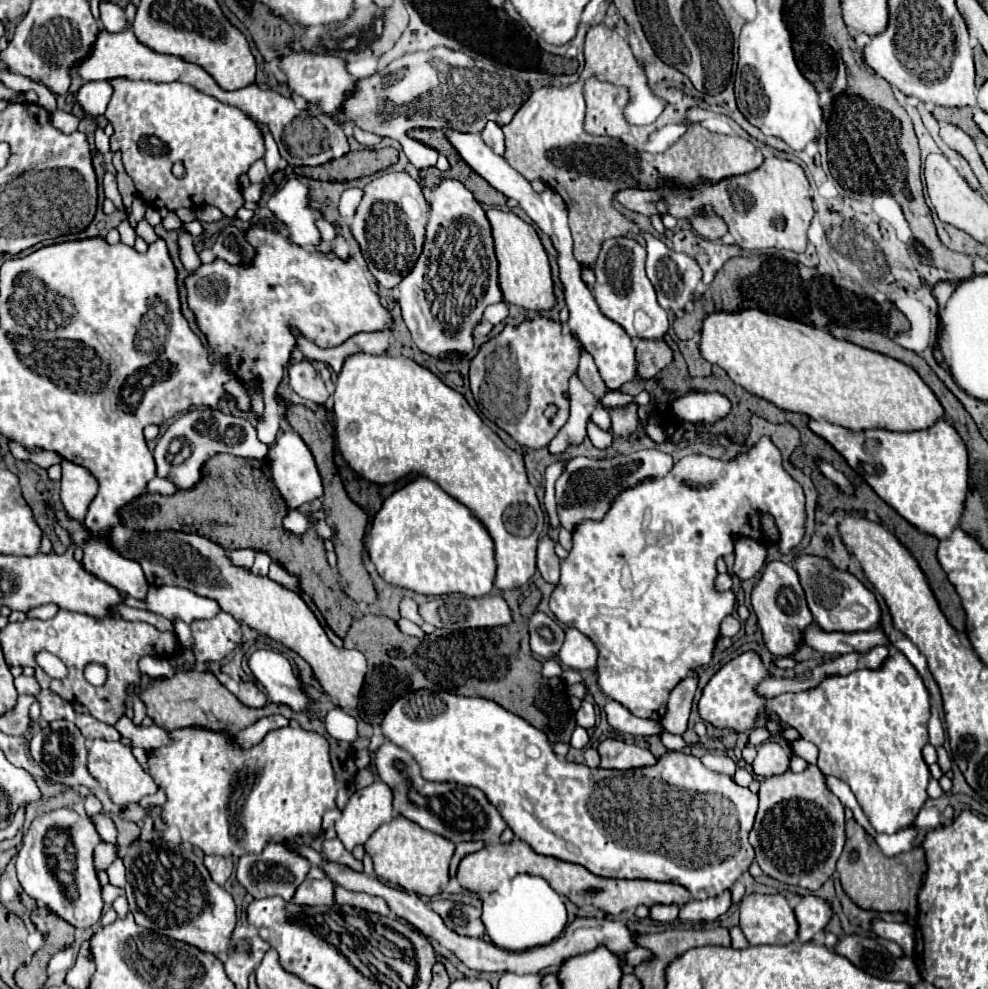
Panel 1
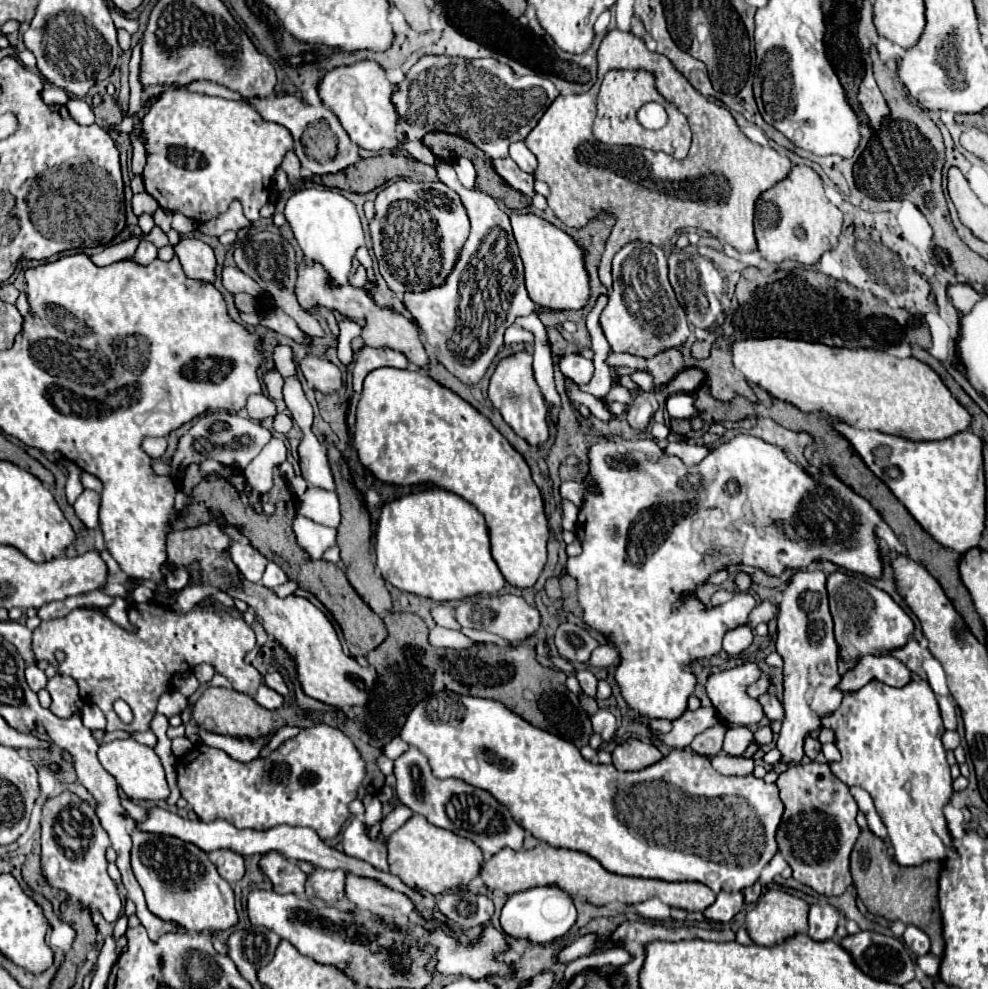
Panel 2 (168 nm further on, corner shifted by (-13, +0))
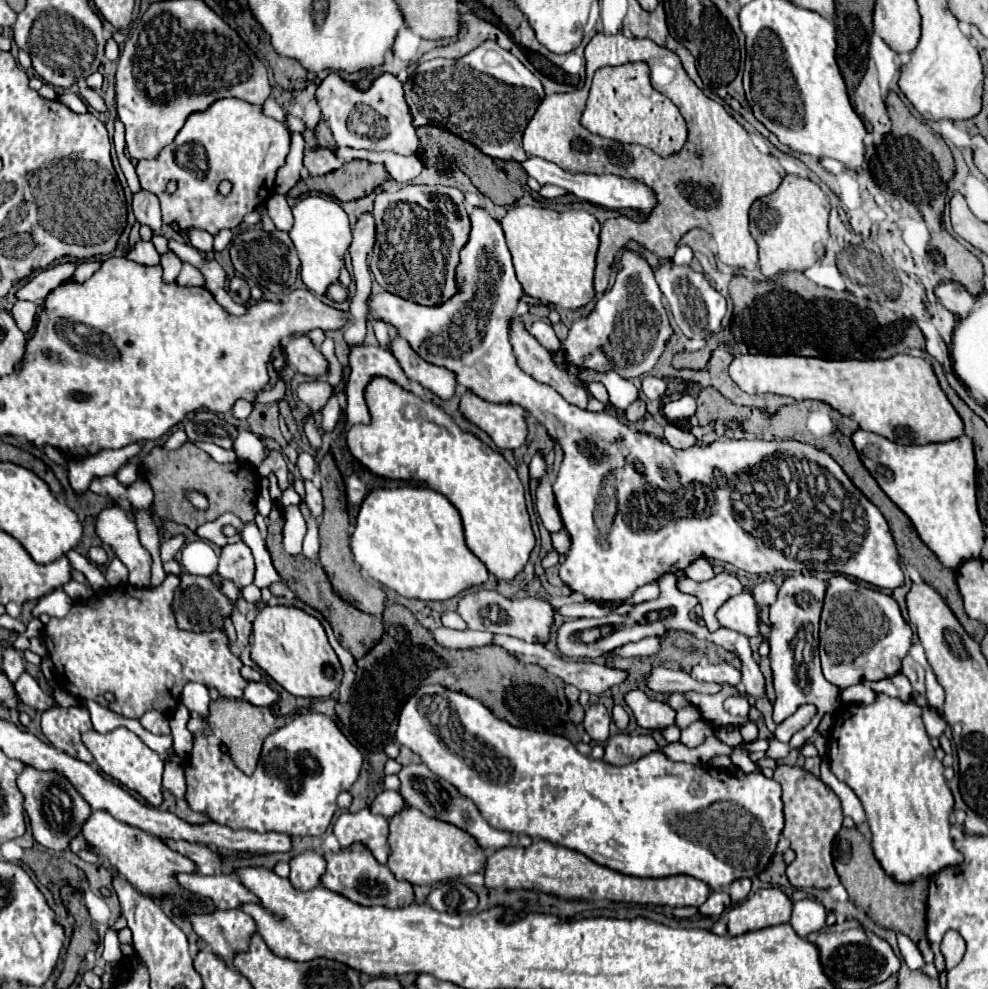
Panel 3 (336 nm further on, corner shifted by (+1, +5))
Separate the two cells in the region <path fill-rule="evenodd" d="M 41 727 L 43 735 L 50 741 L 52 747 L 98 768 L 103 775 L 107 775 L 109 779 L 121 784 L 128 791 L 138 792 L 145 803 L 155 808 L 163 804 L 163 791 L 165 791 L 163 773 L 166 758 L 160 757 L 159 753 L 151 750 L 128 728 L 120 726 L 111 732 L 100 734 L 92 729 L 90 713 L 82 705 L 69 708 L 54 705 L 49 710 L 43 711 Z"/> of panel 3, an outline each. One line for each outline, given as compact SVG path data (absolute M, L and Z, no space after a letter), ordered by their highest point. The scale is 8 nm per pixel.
M54 705L41 717L41 731L52 747L97 768L92 753L82 741L83 733L91 730L92 720L82 705L62 708Z
M124 726L105 734L93 729L88 730L83 733L82 741L92 753L94 763L103 775L107 775L109 779L121 784L128 791L138 792L145 803L155 808L161 807L165 791L163 773L166 758L160 757L159 753L151 750L137 734Z

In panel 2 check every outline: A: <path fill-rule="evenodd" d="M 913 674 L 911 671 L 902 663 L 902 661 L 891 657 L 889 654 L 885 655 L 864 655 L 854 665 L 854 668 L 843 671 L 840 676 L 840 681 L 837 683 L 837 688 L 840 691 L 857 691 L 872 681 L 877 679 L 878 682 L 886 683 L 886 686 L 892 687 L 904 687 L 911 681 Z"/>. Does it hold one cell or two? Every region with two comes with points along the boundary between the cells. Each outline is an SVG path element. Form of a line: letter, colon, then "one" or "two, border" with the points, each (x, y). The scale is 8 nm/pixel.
A: one

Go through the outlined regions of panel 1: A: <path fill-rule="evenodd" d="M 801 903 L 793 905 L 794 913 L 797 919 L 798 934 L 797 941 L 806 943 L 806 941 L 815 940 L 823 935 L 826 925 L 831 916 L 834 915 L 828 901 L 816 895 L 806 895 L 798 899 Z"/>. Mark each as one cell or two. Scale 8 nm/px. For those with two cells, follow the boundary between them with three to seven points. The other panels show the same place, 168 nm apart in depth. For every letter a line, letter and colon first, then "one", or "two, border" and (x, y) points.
A: one

